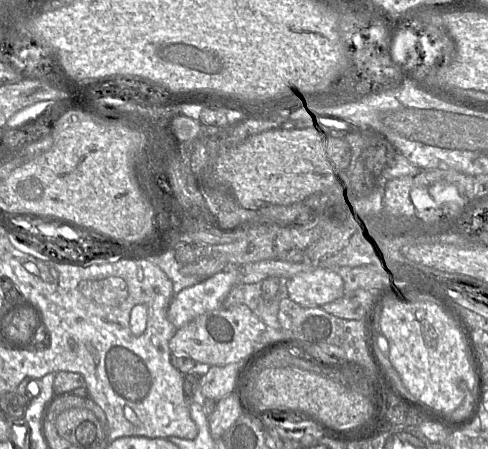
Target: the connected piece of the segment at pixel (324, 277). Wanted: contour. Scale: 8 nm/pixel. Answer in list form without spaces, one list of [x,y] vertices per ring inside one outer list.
[[[313,268],[285,281],[287,297],[304,308],[317,308],[344,295],[343,281],[327,268]]]

